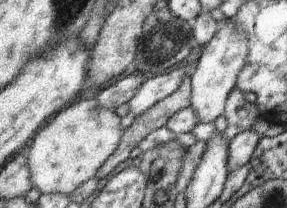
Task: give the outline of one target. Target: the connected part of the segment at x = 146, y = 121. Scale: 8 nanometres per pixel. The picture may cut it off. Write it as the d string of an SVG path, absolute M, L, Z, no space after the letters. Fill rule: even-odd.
M186 77L183 85L169 97L156 103L147 113L139 116L126 130L122 137L122 144L117 149L115 157L107 163L109 169L115 169L119 163L129 159L129 153L138 147L139 143L153 131L166 125L172 115L179 108L187 108L192 104L192 77ZM119 155L119 157L117 157Z

